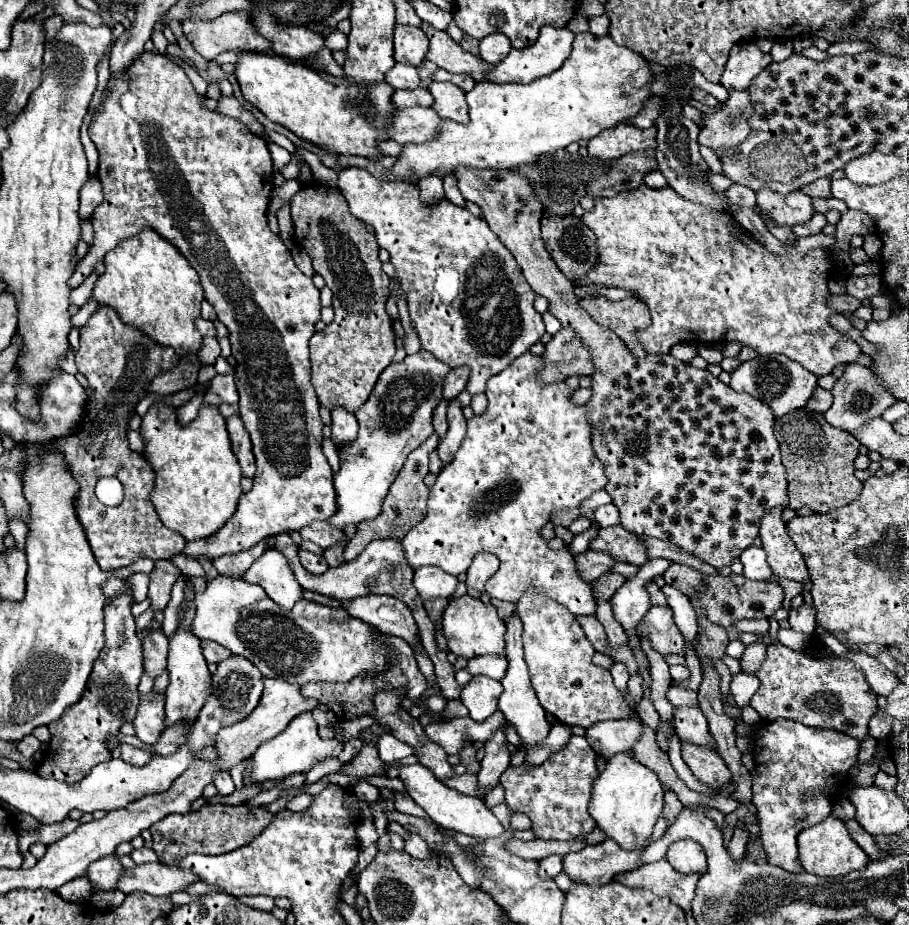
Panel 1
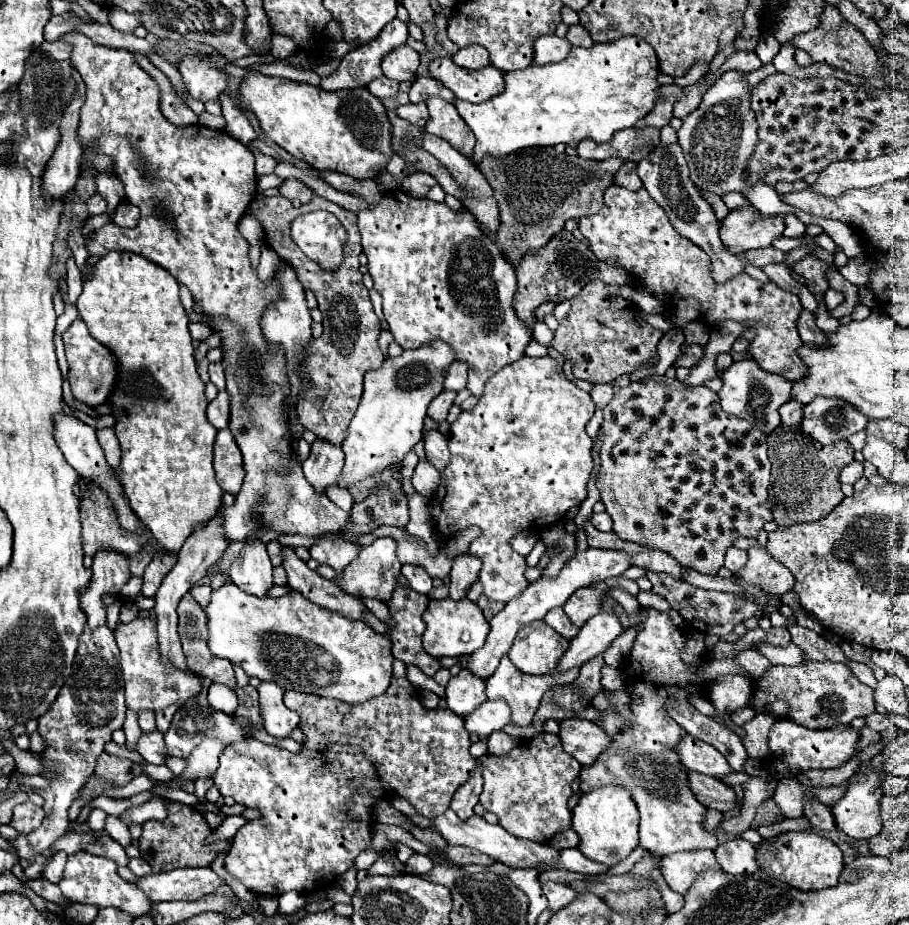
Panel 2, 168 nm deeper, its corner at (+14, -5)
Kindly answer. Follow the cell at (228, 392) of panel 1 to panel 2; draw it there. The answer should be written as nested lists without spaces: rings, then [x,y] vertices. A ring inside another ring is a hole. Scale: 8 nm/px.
[[[210,363],[210,381],[218,387],[218,391],[224,389],[224,369],[222,369],[222,363]]]

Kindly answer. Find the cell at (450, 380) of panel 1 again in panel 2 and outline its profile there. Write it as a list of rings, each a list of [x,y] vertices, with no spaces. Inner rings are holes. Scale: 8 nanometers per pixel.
[[[454,361],[450,365],[450,371],[444,381],[444,389],[452,391],[462,391],[466,387],[466,377],[468,377],[468,365],[464,361]]]

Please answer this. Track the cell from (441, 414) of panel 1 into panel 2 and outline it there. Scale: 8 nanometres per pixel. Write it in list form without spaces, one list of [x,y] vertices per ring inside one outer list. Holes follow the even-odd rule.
[[[430,431],[424,437],[424,447],[426,447],[426,459],[438,469],[446,469],[450,463],[450,451],[448,451],[448,439],[440,431]]]

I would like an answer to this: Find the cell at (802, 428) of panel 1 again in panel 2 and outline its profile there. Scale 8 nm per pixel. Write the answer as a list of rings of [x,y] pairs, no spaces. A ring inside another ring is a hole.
[[[780,425],[768,435],[768,457],[772,461],[770,479],[770,509],[778,525],[796,525],[818,521],[826,517],[836,505],[842,503],[838,475],[854,461],[854,449],[848,441],[836,441],[832,445],[820,445],[806,437],[800,427]],[[782,477],[782,481],[780,481]],[[780,483],[780,487],[776,487]]]

